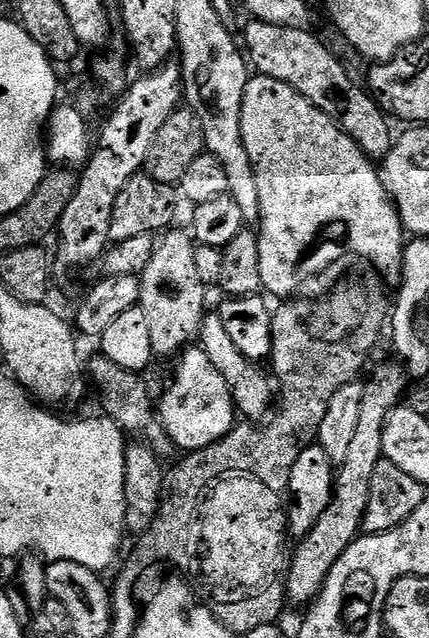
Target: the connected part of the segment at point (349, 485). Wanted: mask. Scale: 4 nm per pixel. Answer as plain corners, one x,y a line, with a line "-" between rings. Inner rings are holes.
401,363
382,364
374,372
374,380
365,381
364,402
360,402
360,418
350,443
344,462
337,465
334,477
334,496
330,500
328,510
320,514
320,522
312,526
312,530
303,540
297,541
298,549
294,557
289,557
290,573
284,577
286,595
289,603
309,605
315,601
328,578
332,566
344,553
350,543
362,532
362,519
366,513
368,502
368,486
372,482
372,474
376,474
376,466
384,459
382,455
382,438
384,422
388,414
403,403
408,392
407,373

